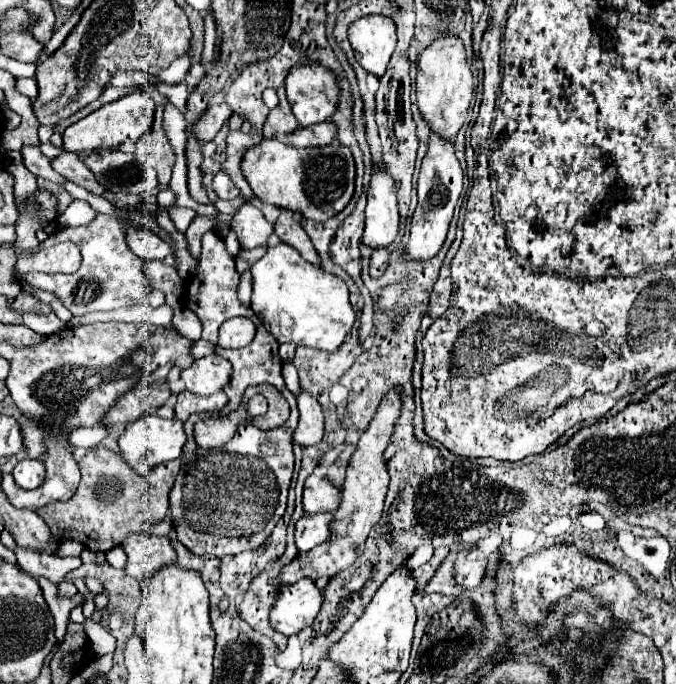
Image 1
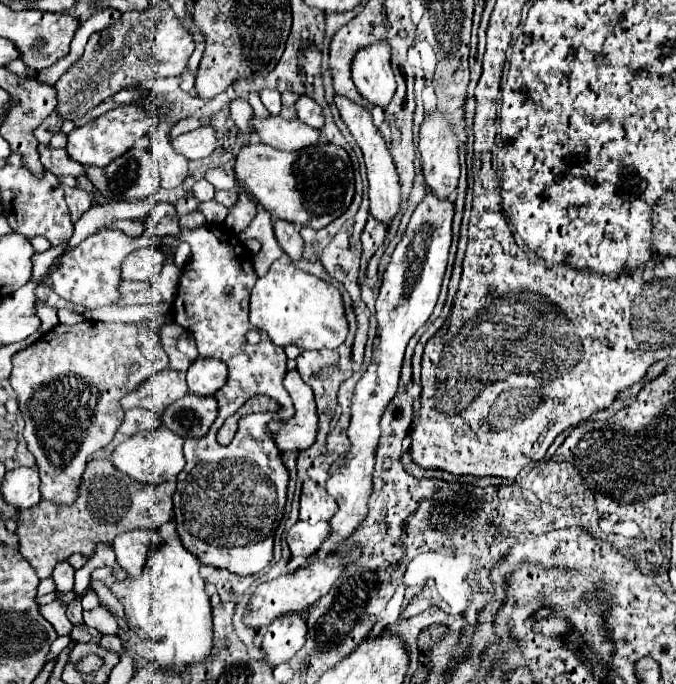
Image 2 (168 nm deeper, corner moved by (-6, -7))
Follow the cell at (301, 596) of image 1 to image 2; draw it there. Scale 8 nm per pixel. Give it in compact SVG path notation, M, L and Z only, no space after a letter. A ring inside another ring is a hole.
M301 614L297 616L281 616L275 620L263 634L261 648L265 652L263 662L271 668L277 668L289 662L299 648L303 648L305 640L305 624Z

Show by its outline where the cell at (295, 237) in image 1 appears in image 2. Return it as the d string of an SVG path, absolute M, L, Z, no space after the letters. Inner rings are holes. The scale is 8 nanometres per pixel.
M273 220L273 232L275 238L281 246L281 250L293 260L297 262L303 256L303 240L297 232L297 228L291 222L283 222L283 220Z

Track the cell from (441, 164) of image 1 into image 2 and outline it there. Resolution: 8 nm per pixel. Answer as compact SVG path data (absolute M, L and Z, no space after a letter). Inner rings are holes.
M431 192L425 194L423 202L415 208L407 230L401 242L395 246L391 254L391 262L387 264L381 288L375 304L377 316L377 340L373 344L373 358L365 374L355 386L353 404L351 404L351 422L349 422L349 442L351 450L345 454L341 464L333 470L331 478L327 480L327 492L337 500L339 510L329 520L331 536L349 538L361 522L367 518L367 502L373 490L373 466L375 466L375 452L379 446L379 420L387 408L387 404L397 394L401 362L405 354L405 346L411 336L429 320L439 288L443 282L447 254L451 246L451 220L453 220L453 202L451 200L435 200Z

